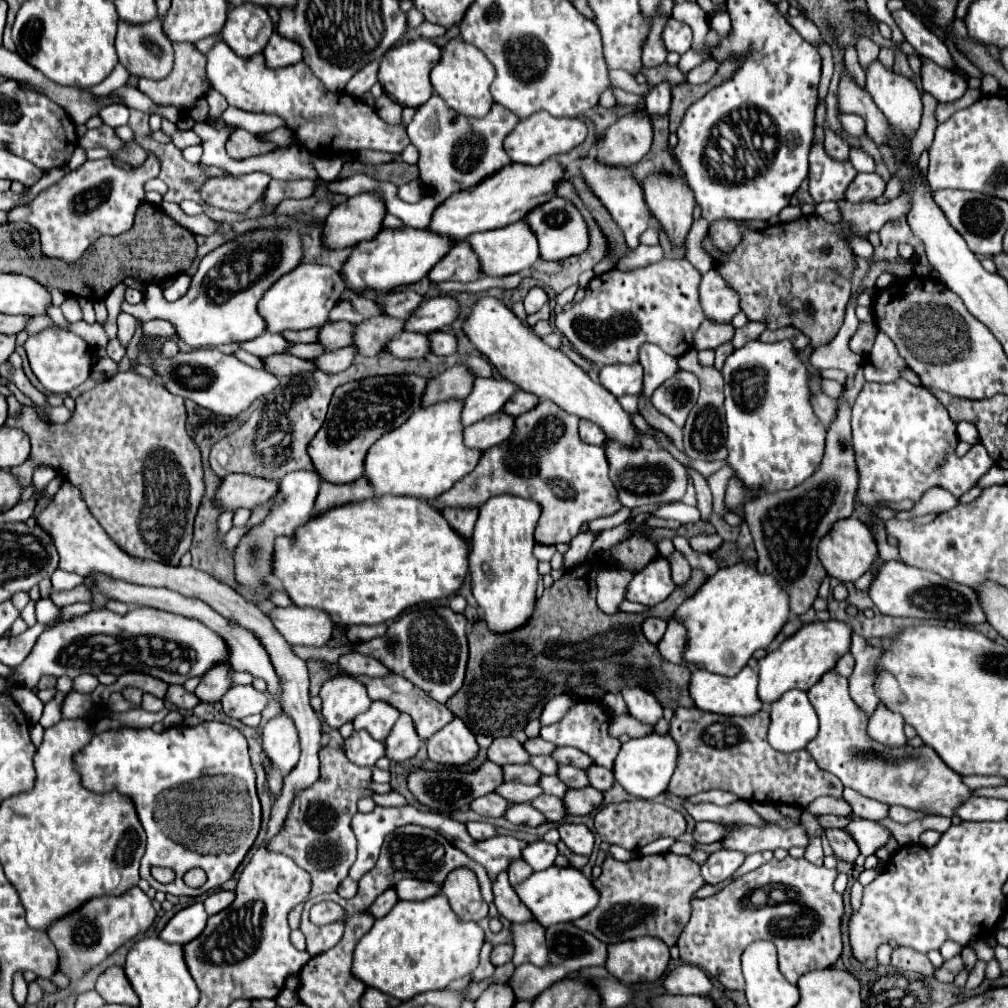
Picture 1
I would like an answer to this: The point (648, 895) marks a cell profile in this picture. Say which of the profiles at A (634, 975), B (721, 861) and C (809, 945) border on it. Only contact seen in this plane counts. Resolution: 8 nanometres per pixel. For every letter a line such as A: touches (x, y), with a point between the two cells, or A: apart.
A: touches (640, 937)
B: touches (701, 875)
C: touches (687, 922)

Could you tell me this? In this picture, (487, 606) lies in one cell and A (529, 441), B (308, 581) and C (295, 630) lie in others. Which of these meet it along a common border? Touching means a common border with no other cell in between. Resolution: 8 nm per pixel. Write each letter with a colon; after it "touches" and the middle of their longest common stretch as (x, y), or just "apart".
A: touches (524, 498)
B: touches (468, 559)
C: apart

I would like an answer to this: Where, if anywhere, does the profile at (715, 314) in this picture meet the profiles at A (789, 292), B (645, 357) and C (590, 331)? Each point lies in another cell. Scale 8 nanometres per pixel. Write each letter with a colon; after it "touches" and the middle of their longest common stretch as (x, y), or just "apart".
A: touches (729, 287)
B: apart
C: touches (699, 298)

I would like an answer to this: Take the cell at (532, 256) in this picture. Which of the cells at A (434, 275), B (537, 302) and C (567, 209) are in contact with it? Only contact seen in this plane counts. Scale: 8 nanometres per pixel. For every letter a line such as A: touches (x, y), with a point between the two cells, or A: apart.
A: touches (475, 254)
B: apart
C: touches (535, 237)

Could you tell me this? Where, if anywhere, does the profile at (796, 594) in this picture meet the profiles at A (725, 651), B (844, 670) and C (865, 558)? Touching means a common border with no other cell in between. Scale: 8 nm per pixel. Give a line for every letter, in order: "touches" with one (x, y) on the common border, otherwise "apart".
A: touches (777, 583)
B: apart
C: touches (822, 537)

